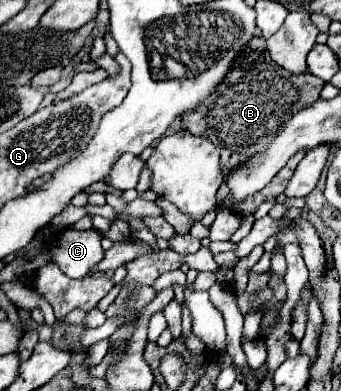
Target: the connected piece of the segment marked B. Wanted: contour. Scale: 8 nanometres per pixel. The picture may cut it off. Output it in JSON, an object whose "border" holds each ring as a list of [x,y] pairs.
{"border":[[[253,37],[235,59],[219,91],[209,97],[207,103],[197,107],[197,111],[183,115],[183,129],[193,135],[209,137],[221,151],[221,169],[225,181],[217,191],[219,203],[223,203],[223,199],[229,195],[227,171],[231,171],[231,167],[239,167],[239,163],[247,163],[251,155],[267,151],[267,143],[273,139],[273,135],[279,133],[295,113],[299,113],[303,107],[311,107],[311,103],[319,99],[323,85],[325,81],[311,75],[309,71],[299,75],[285,75],[285,69],[271,59],[267,41],[263,37]]]}

